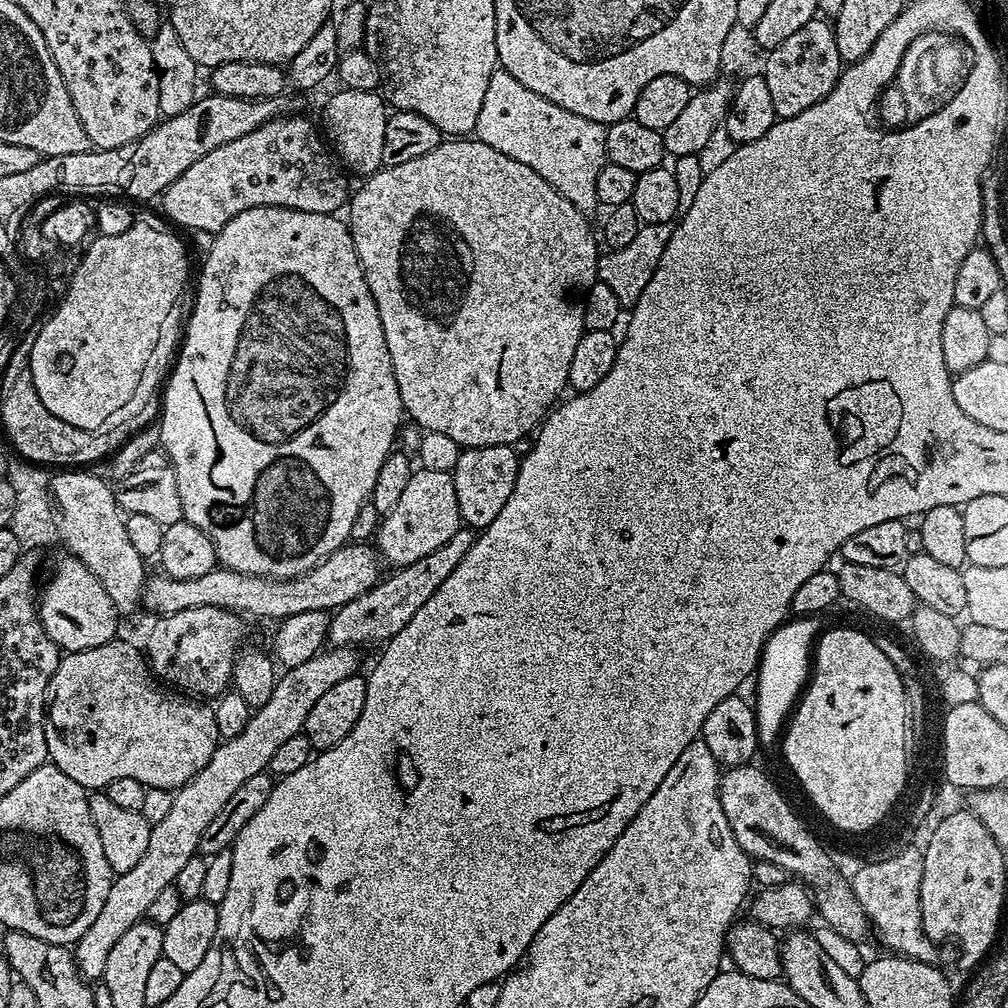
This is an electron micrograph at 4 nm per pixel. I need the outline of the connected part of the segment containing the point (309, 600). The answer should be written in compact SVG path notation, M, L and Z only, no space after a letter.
M349 542L343 548L334 550L322 563L292 580L269 580L262 576L247 576L223 566L217 566L200 578L175 580L167 574L149 575L144 581L142 597L143 611L156 612L157 617L178 614L198 606L231 608L237 613L253 612L256 616L293 616L306 614L306 610L331 610L342 607L346 602L369 592L382 579L381 557L365 543Z

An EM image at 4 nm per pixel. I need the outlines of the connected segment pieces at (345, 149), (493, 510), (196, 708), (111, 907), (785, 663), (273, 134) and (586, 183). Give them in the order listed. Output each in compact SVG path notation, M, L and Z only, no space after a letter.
M341 87L339 91L324 104L322 132L327 143L334 149L339 163L349 173L357 172L360 178L367 178L373 172L380 171L384 164L382 146L386 142L389 113L384 112L384 100L379 91L367 92L345 87Z
M510 444L498 446L482 446L481 448L465 448L456 460L456 468L451 469L454 482L454 494L458 494L458 510L460 519L468 528L483 530L498 518L502 506L506 506L506 498L514 490L514 482L518 478L521 457L516 456L517 449Z
M123 638L111 640L109 644L103 644L94 650L67 653L61 659L58 670L54 674L50 689L50 699L46 704L44 729L46 730L46 746L48 747L49 761L64 771L70 778L74 778L74 782L81 784L85 790L103 790L110 782L114 782L114 778L138 778L138 782L142 782L147 789L165 788L179 790L183 784L194 778L194 774L198 774L198 770L202 770L202 766L206 766L206 762L210 762L216 745L221 743L220 735L218 734L218 722L214 718L212 708L204 704L207 703L197 702L187 695L177 694L175 691L165 690L161 687L146 659L145 653L141 649L139 652L134 645L127 644Z
M126 870L113 879L110 894L106 894L106 902L102 902L102 911L98 913L98 918L94 918L90 930L86 930L86 934L82 934L82 938L74 945L76 968L85 980L95 982L103 977L106 958L110 958L110 950L114 950L114 942L118 942L118 938L122 938L122 934L130 930L130 926L141 923L147 915L147 884L147 879L137 870Z
M797 617L785 621L769 636L756 672L758 696L754 699L757 741L770 744L779 739L812 668L812 655L821 628L817 617Z
M292 115L275 116L258 130L250 130L250 134L234 138L234 142L226 142L226 146L210 150L206 158L198 158L190 170L183 172L163 192L165 214L174 223L189 230L219 234L233 218L251 208L293 208L314 214L339 213L339 208L345 207L350 196L350 188L348 192L348 184L344 181L345 173L337 157L330 151L321 129L317 125L315 128L304 116Z
M503 70L494 73L490 86L486 86L486 98L482 110L478 110L474 129L475 139L530 166L534 174L546 178L562 198L585 214L592 214L598 208L596 183L598 170L606 162L607 133L605 125L562 110L562 106L534 94L534 90L526 90L518 78Z

